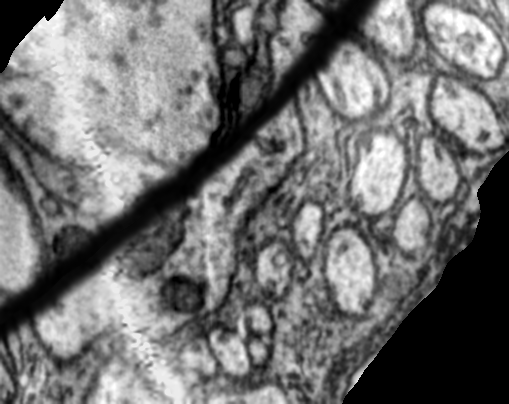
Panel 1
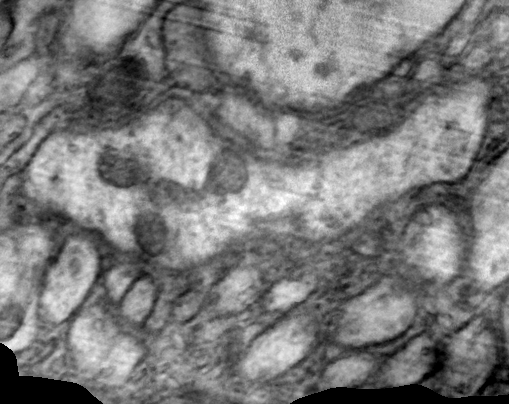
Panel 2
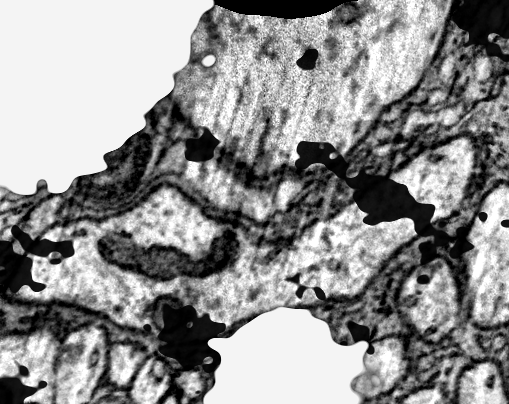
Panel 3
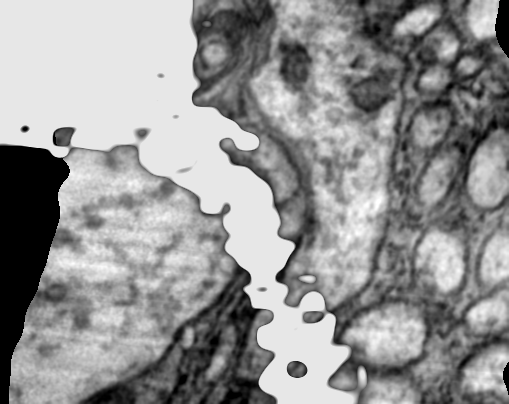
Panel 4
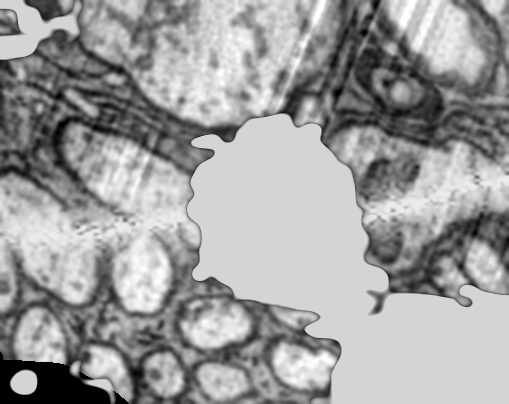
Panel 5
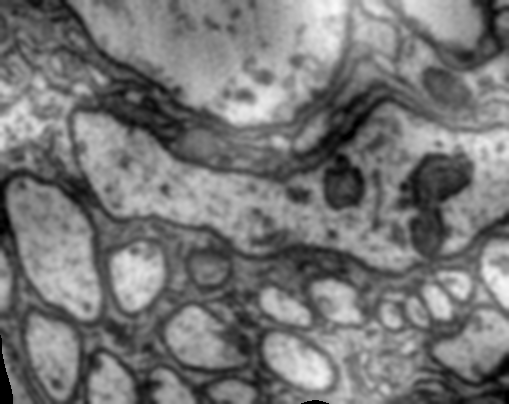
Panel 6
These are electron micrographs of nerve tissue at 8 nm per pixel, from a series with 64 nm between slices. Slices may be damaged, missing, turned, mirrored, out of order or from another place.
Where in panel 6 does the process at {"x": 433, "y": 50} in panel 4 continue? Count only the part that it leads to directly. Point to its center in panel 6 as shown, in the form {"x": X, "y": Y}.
{"x": 443, "y": 308}

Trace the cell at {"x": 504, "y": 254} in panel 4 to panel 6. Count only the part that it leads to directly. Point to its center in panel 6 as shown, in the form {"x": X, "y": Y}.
{"x": 233, "y": 394}

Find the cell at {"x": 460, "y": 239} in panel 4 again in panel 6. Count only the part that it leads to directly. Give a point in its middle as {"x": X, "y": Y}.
{"x": 194, "y": 336}

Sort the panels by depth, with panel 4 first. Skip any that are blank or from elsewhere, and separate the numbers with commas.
4, 5, 3, 1, 2, 6

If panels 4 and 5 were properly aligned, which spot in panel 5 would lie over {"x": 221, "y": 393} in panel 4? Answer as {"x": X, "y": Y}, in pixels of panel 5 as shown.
{"x": 60, "y": 115}

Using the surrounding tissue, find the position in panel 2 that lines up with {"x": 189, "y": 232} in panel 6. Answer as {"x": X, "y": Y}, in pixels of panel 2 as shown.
{"x": 385, "y": 201}

